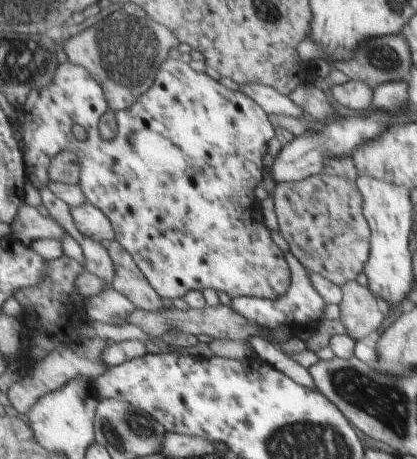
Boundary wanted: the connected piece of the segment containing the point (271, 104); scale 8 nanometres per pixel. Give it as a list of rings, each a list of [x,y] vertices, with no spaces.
[[[245,84],[240,85],[241,90],[244,91],[250,98],[258,101],[262,108],[266,109],[269,114],[284,114],[284,116],[293,116],[301,118],[306,116],[305,110],[289,95],[281,93],[278,89],[272,86],[264,86],[262,84]]]

